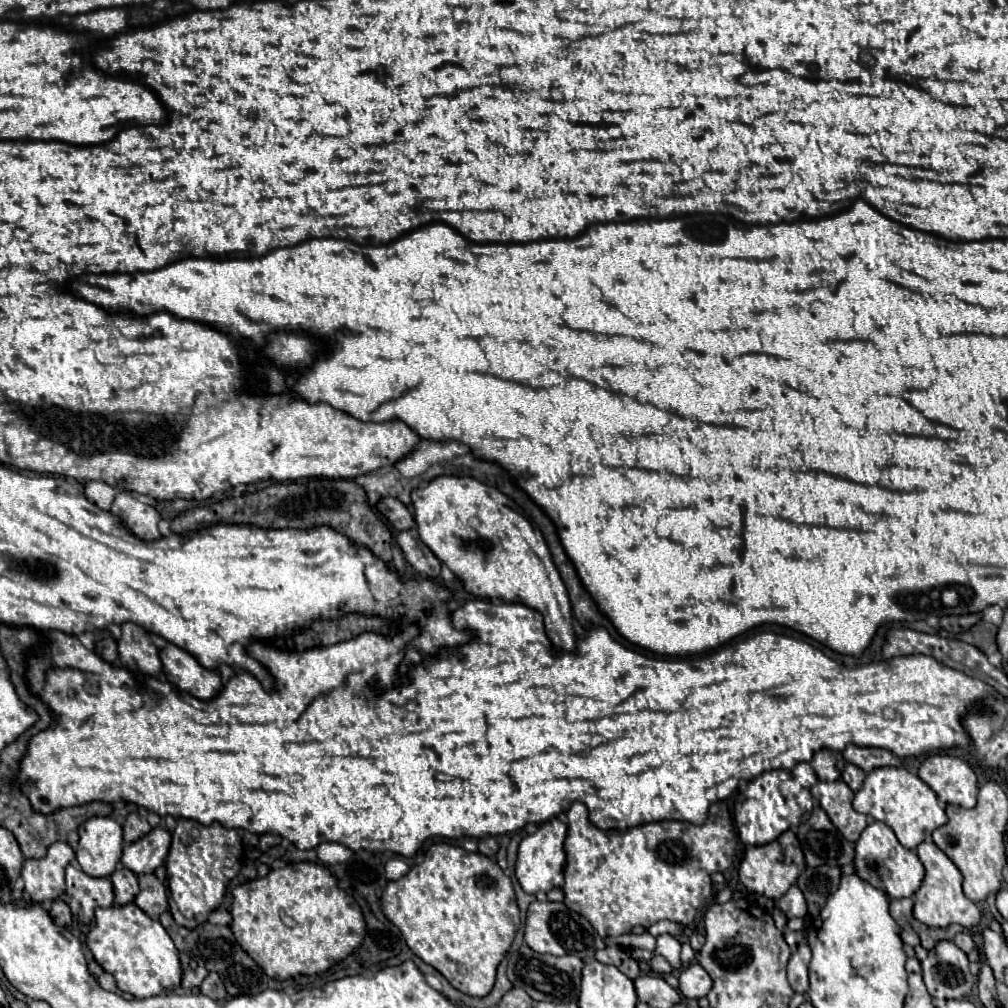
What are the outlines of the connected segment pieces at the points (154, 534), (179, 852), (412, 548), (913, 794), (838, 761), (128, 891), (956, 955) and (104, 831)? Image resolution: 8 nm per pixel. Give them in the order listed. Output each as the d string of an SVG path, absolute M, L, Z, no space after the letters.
M130 492L116 494L116 498L112 502L112 512L118 514L122 518L122 522L126 522L126 526L130 526L130 532L136 534L138 538L154 540L160 536L158 522L162 516L158 514L158 510L150 504L140 502Z
M178 820L166 860L170 888L168 902L176 924L184 928L196 928L208 920L208 914L222 904L230 880L240 872L240 858L242 840L236 830L224 828L218 822L206 828L196 820Z
M416 528L404 530L396 534L396 542L402 548L406 560L412 564L412 568L428 578L440 580L440 560L434 556L434 552L418 538Z
M886 766L868 772L860 792L856 792L854 796L854 810L888 824L894 830L896 838L902 842L902 846L910 850L914 850L920 842L924 842L938 826L946 824L946 814L938 806L932 788L918 776L910 774L906 768Z
M818 750L818 754L814 754L814 758L810 760L810 766L814 768L818 780L826 782L826 780L838 780L846 762L840 752Z
M120 866L120 868L112 874L112 884L114 884L114 900L116 900L118 906L132 904L134 898L136 898L136 894L140 892L136 874L130 872L130 870L124 868L124 866Z
M942 940L934 950L928 952L928 958L922 962L922 976L926 982L928 992L936 1000L948 1000L948 998L966 998L972 992L972 986L976 982L976 976L968 970L968 956L954 946L954 942Z
M94 816L82 824L82 830L78 830L78 834L80 834L80 842L76 848L76 860L80 868L94 878L110 876L118 868L122 858L122 846L124 846L122 826L110 816Z

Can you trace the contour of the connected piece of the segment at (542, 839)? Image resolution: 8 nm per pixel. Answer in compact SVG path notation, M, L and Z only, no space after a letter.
M552 818L544 826L540 826L534 834L526 836L520 842L518 848L518 860L516 860L516 878L524 892L536 894L536 892L548 892L552 888L564 886L564 866L566 866L566 854L564 854L564 838L566 838L568 826Z

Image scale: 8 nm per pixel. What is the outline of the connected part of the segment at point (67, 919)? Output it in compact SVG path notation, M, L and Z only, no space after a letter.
M56 900L52 906L50 906L50 916L54 920L56 926L70 926L72 922L72 914L70 914L70 908L66 902L62 900Z

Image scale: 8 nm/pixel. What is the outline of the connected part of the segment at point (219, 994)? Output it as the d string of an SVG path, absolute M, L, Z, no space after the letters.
M210 972L204 978L204 982L200 984L200 992L208 998L214 998L214 1000L222 1000L226 996L226 988L224 988L224 984L216 972Z

